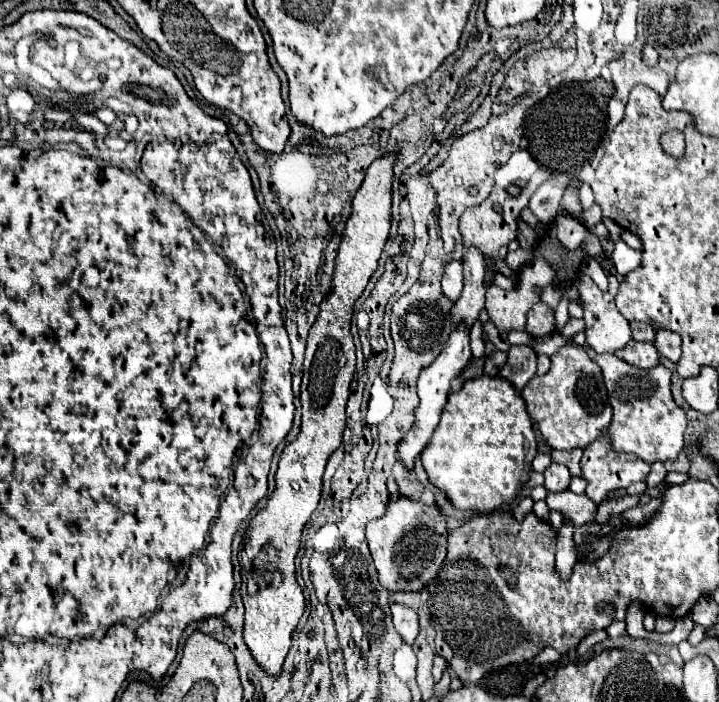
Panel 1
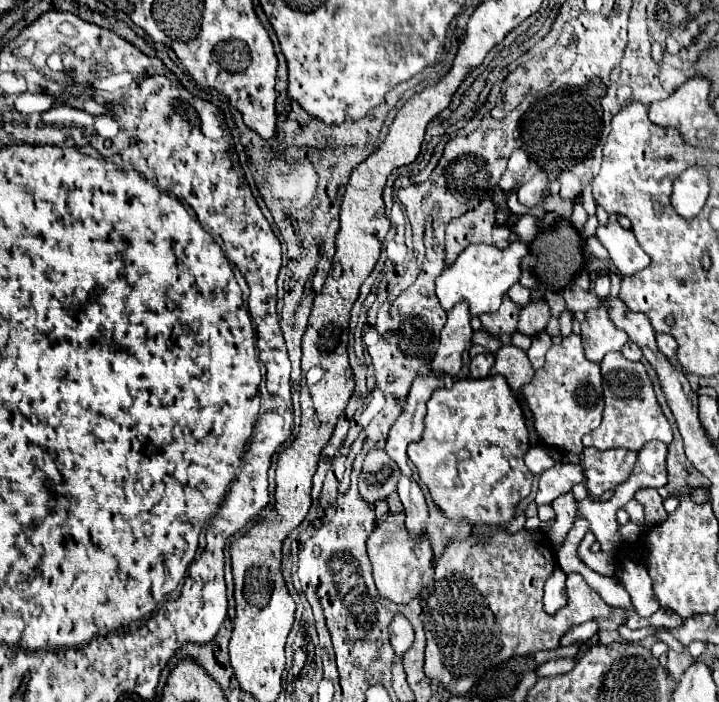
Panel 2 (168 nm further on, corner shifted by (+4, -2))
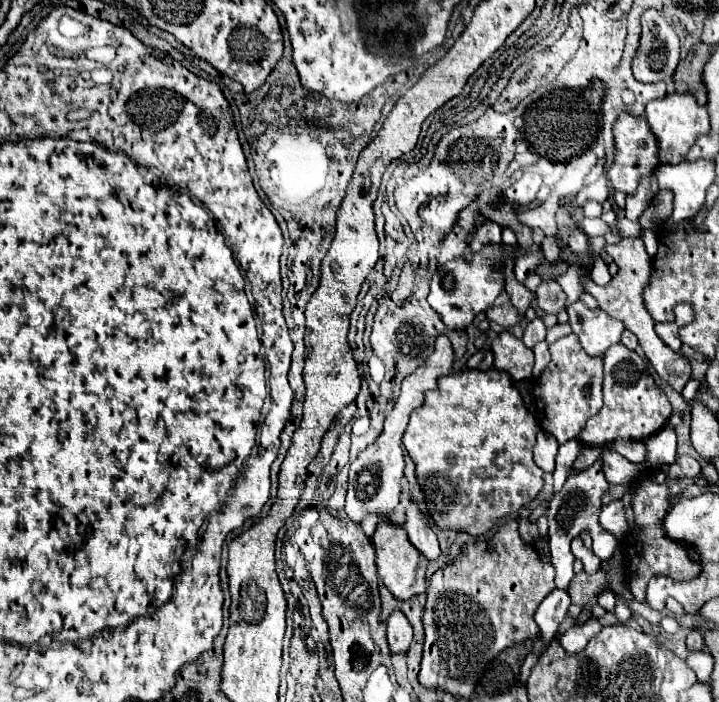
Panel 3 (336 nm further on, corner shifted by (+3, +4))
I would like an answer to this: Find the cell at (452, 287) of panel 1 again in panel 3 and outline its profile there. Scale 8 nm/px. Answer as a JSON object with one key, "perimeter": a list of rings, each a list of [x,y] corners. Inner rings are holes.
{"perimeter":[[[488,242],[488,244],[484,244],[484,248],[480,252],[474,252],[470,260],[454,258],[452,262],[438,266],[438,270],[434,272],[432,282],[430,282],[430,294],[428,294],[430,306],[442,316],[446,326],[466,328],[468,324],[472,324],[476,314],[492,308],[496,298],[504,290],[506,260],[516,262],[518,258],[532,254],[532,252],[540,252],[540,246],[532,244],[530,248],[520,248],[520,246]]]}

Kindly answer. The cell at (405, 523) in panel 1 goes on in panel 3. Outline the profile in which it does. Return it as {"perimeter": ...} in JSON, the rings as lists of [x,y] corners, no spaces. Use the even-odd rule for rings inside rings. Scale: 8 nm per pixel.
{"perimeter":[[[384,520],[376,526],[376,532],[372,536],[372,544],[376,550],[376,568],[378,568],[378,576],[382,578],[384,586],[400,600],[408,600],[412,596],[418,596],[426,590],[426,568],[428,568],[428,560],[426,556],[422,556],[422,552],[418,552],[408,536],[402,524],[394,524],[390,520]]]}

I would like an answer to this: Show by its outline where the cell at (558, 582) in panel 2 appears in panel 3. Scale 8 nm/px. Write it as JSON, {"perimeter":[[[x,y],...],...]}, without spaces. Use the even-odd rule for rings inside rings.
{"perimeter":[[[554,588],[554,592],[550,592],[546,600],[542,600],[534,616],[536,624],[540,626],[540,638],[534,642],[534,652],[540,652],[542,646],[554,638],[558,624],[568,614],[568,606],[570,606],[570,594],[568,590],[560,588]]]}

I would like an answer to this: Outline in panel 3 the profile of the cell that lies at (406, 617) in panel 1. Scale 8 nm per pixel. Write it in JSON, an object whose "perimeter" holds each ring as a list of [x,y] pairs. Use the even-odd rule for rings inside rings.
{"perimeter":[[[396,610],[388,616],[388,644],[390,650],[396,652],[406,652],[410,642],[412,642],[412,624],[408,622],[408,618]]]}

